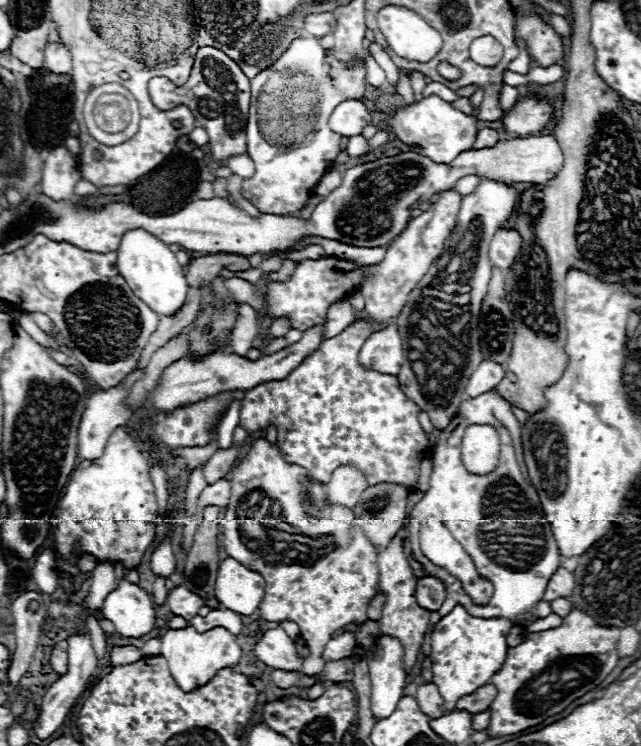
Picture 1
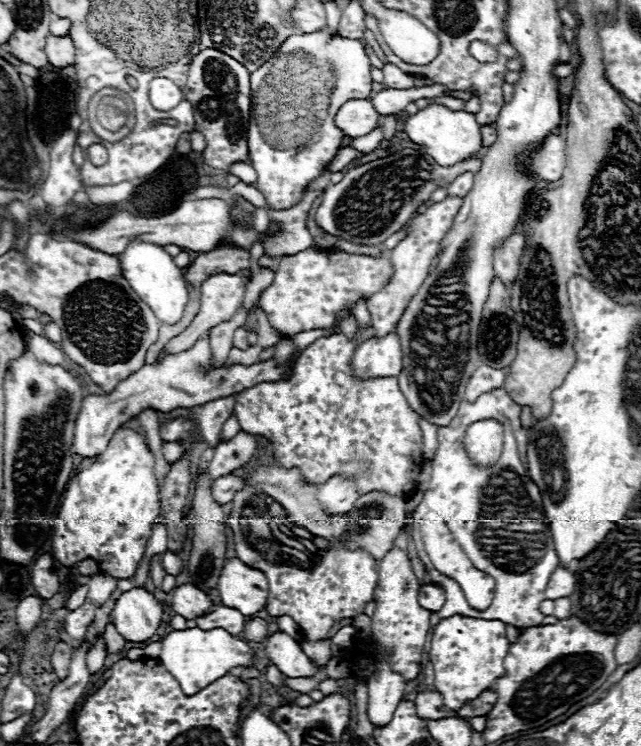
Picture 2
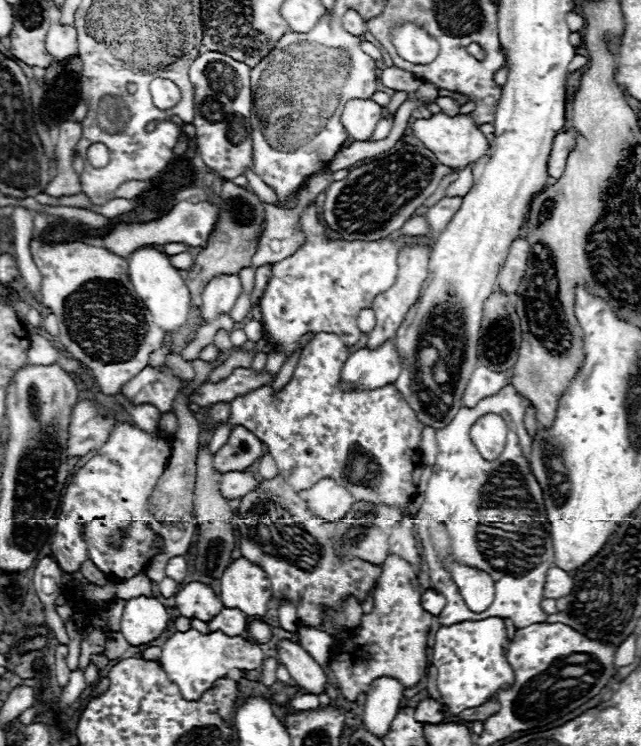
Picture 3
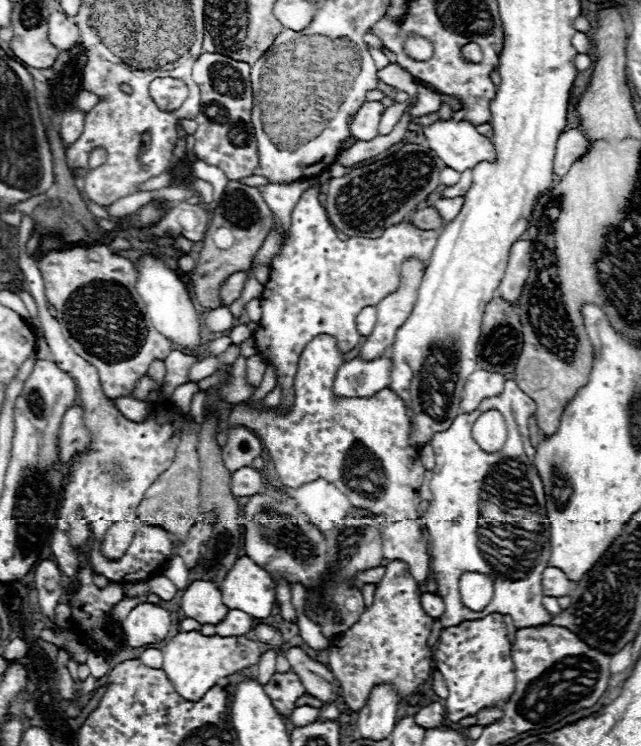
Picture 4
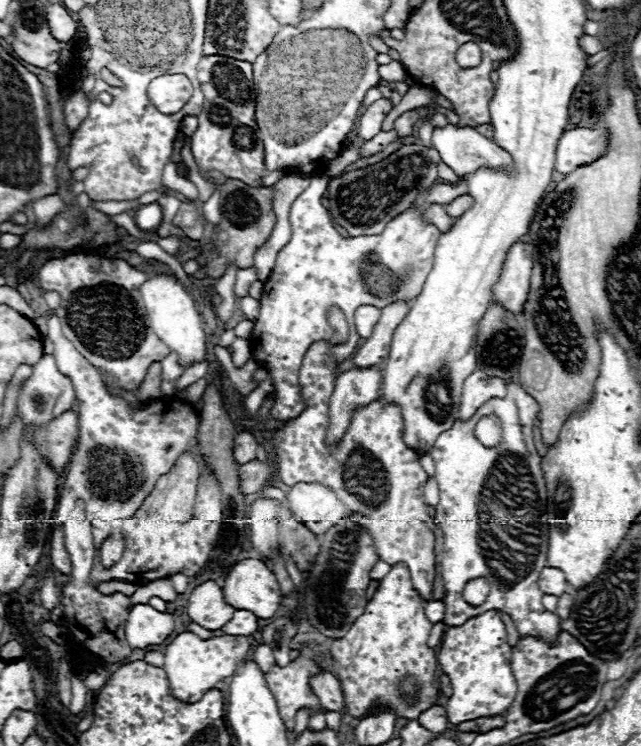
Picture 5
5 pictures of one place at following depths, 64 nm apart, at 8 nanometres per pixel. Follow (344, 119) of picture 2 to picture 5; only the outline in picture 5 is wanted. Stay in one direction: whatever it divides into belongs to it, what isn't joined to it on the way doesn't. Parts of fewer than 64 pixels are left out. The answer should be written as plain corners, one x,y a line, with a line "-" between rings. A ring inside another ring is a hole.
380,98
374,104
370,104
368,110
358,118
356,134
362,136
362,138
366,138
366,140
374,138
382,130
382,122
384,122
384,118
388,116
388,112
392,108
394,108
394,104
388,98

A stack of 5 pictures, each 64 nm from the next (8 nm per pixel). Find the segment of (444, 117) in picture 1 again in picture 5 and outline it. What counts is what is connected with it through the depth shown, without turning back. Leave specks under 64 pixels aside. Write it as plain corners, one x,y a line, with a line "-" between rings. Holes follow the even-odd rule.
444,126
444,128
436,128
432,132
432,146
440,152
440,158
446,166
450,166
458,176
468,176
474,174
478,168
486,166
486,168
510,168
512,166
512,156
500,148
494,140
478,134
474,128
468,126

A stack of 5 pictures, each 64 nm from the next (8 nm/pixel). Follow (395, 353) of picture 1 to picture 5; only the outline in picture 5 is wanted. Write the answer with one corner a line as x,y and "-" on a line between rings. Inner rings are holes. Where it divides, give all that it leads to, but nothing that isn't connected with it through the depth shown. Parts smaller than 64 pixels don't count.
372,366
366,370
350,368
338,376
334,394
330,398
330,426
326,434
328,450
336,450
338,442
352,422
352,412
358,406
366,406
378,398
380,384
380,366

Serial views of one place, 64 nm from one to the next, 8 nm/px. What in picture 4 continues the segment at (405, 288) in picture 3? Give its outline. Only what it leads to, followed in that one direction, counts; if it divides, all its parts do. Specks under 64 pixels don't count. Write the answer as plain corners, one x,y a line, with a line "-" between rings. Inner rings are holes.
418,260
406,262
406,266
402,266
402,286
376,306
378,322
372,334
366,338
360,350
360,358
374,360
392,346
398,326
402,326
402,322
408,318
416,302
420,280
422,280
422,264

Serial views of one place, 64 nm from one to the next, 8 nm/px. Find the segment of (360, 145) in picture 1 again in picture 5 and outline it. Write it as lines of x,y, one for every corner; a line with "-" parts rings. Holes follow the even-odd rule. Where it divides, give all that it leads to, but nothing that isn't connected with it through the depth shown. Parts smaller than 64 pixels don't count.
410,86
408,92
404,94
404,98
402,98
402,100
392,108
392,112
386,116
386,120
384,120
384,124
382,124
382,130
390,130
392,122
394,122
400,114
404,114
404,112
408,112
408,110
416,110
416,108
428,106
432,100
434,100
434,92
430,92
430,90
426,90
426,88

